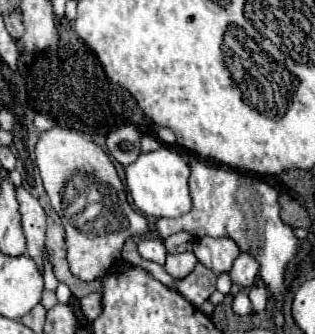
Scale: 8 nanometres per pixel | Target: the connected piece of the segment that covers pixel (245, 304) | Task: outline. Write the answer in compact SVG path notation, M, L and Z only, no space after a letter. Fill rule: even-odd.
M240 290L240 292L234 296L232 310L234 310L236 314L240 314L240 316L246 316L246 314L250 314L250 310L252 310L252 304L250 304L250 298L248 298L248 294L246 294L244 290Z

